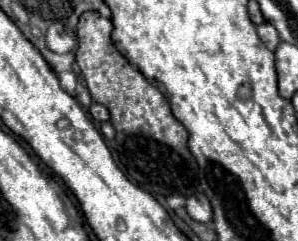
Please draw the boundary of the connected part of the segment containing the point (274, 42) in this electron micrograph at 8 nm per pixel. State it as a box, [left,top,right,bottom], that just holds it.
[257,22,279,52]

